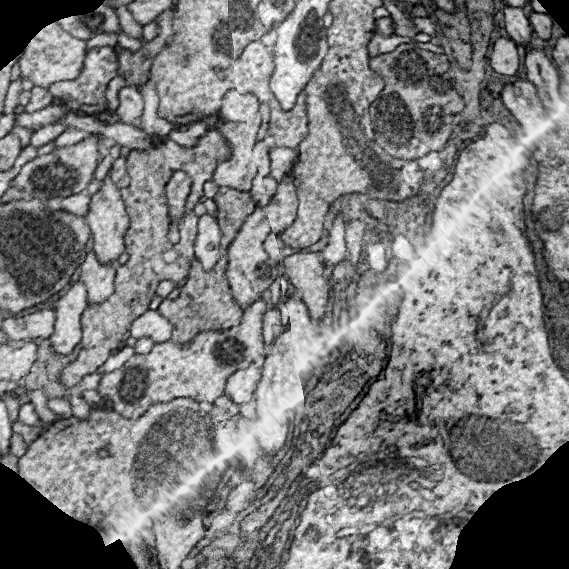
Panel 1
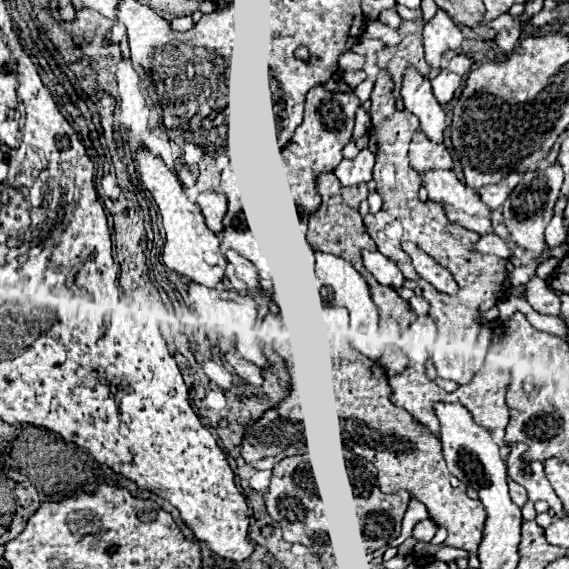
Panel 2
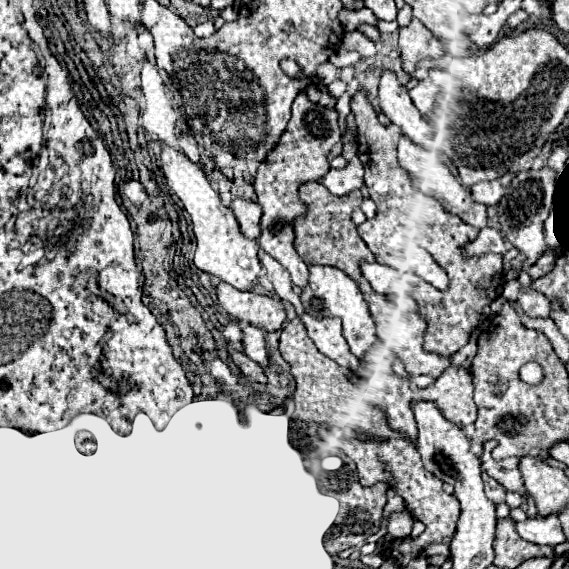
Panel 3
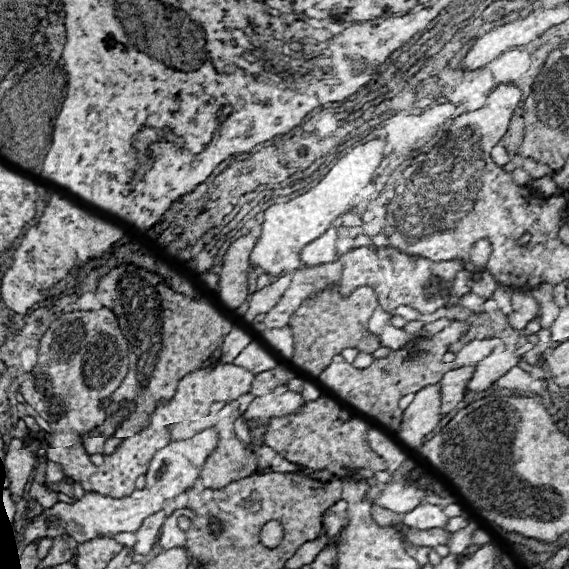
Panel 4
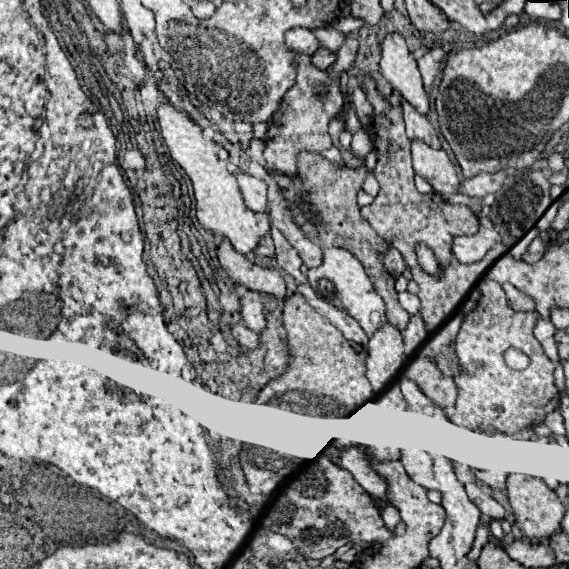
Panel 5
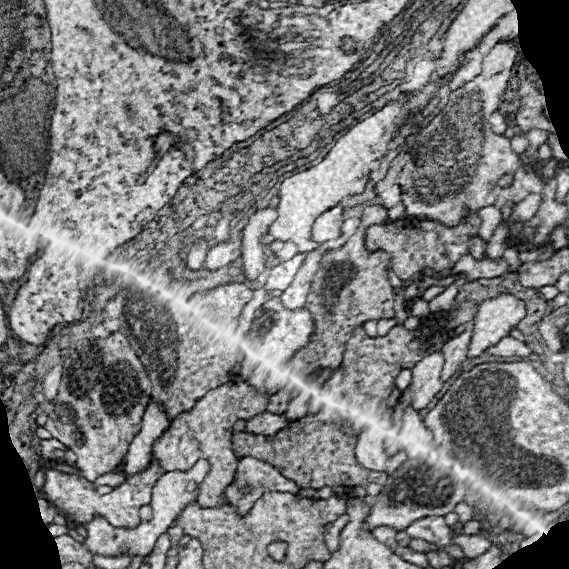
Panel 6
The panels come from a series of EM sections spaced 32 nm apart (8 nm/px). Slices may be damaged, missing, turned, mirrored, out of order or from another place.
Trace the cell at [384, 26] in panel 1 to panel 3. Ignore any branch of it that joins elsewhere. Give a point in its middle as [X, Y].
[402, 523]

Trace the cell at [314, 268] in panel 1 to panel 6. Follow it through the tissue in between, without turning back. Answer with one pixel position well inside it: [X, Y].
[253, 241]

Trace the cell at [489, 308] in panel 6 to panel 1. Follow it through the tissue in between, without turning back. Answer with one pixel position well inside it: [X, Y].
[67, 331]

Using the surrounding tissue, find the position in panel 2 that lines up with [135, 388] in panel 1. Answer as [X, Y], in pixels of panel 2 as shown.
[328, 117]

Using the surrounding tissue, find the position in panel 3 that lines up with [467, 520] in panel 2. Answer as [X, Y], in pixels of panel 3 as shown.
[443, 514]

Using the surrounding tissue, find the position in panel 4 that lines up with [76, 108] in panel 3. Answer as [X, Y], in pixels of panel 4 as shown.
[394, 49]

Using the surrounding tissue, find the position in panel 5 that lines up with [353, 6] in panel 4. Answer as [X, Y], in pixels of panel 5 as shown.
[29, 111]

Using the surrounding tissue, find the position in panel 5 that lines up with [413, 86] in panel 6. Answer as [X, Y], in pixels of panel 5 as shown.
[142, 77]

